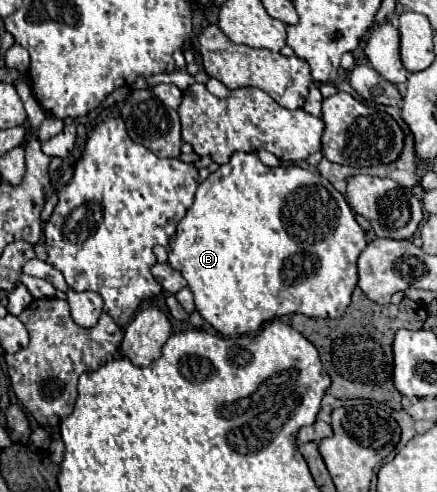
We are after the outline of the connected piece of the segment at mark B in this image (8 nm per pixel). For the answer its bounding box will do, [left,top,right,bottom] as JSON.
[168,152,366,336]

